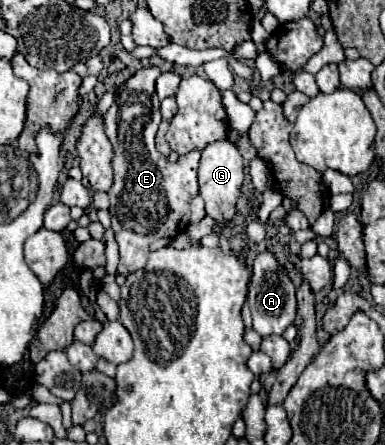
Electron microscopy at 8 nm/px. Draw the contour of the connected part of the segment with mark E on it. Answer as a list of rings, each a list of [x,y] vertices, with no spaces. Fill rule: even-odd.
[[[144,66],[136,74],[132,74],[118,90],[116,100],[106,112],[106,134],[114,146],[114,184],[108,190],[110,196],[110,216],[112,216],[112,230],[114,238],[118,242],[120,250],[120,264],[118,274],[128,276],[140,268],[146,266],[150,244],[158,238],[174,238],[178,236],[190,222],[190,202],[198,194],[198,162],[200,162],[200,150],[194,150],[182,158],[178,158],[176,164],[170,164],[154,146],[154,136],[160,124],[160,98],[156,96],[156,78],[160,76],[158,66]]]

